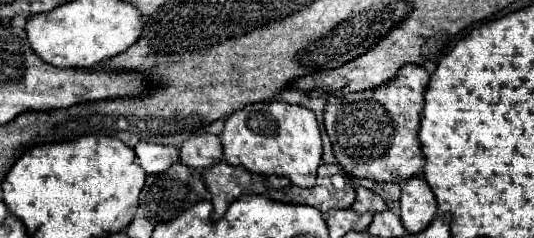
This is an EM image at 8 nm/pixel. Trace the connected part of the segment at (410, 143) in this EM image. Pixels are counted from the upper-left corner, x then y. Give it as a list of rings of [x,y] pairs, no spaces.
[[[405,66],[397,72],[393,80],[383,86],[347,94],[343,98],[329,98],[325,106],[325,130],[333,144],[333,154],[337,162],[347,170],[347,174],[357,178],[369,178],[375,182],[405,182],[411,176],[423,172],[425,156],[419,144],[419,114],[423,110],[423,92],[429,82],[429,72],[423,66]]]

